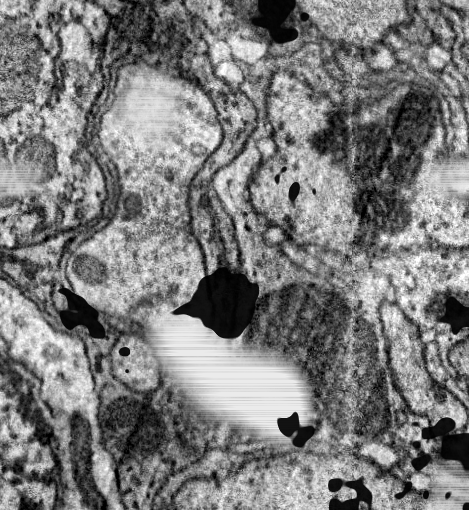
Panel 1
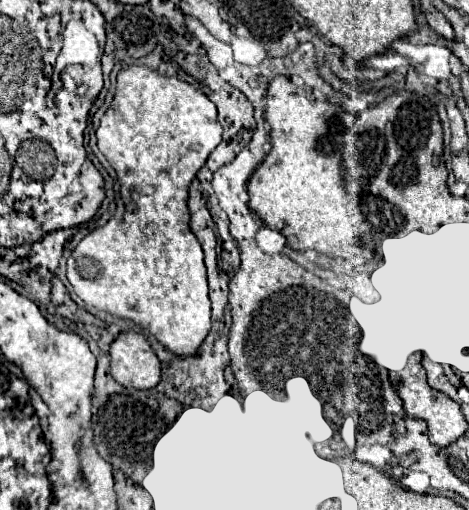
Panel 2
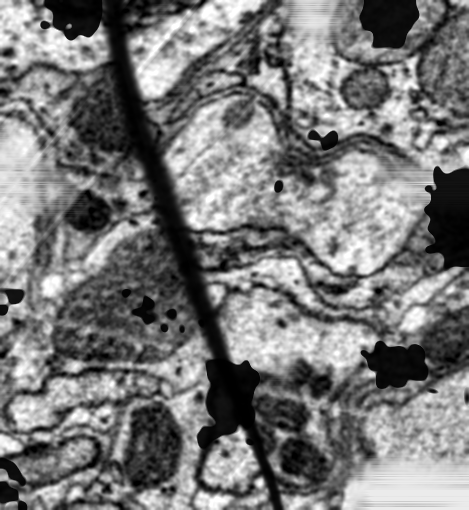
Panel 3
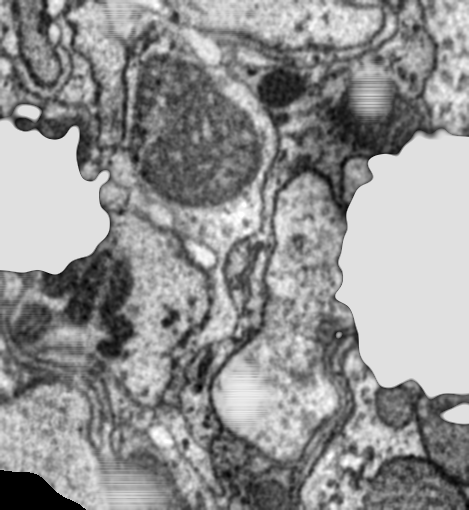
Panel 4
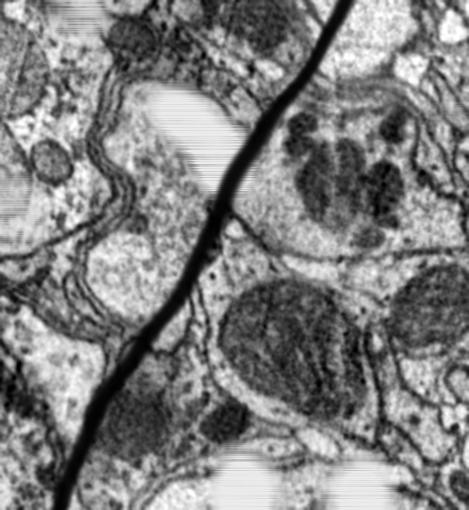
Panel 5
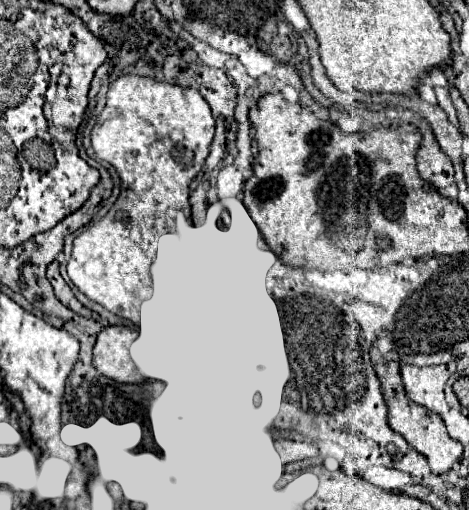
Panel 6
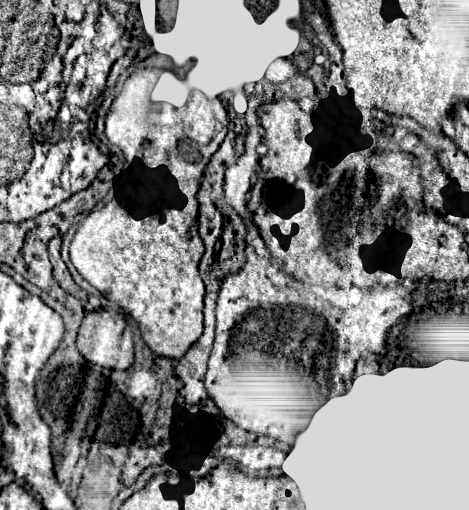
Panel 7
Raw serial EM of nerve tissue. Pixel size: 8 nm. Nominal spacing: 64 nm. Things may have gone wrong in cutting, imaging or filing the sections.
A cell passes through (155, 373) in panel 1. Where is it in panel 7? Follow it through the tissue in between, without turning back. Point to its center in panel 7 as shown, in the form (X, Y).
(106, 338)

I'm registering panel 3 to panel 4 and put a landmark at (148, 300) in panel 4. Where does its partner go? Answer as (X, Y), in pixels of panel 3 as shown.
(263, 345)

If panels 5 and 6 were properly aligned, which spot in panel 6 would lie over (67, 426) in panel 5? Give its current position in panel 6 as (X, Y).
(47, 415)

